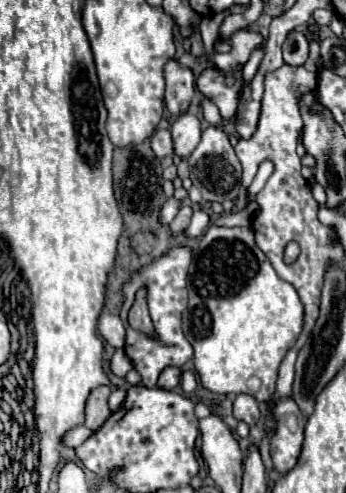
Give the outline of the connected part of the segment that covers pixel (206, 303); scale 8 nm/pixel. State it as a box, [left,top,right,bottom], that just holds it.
[182,225,304,403]

